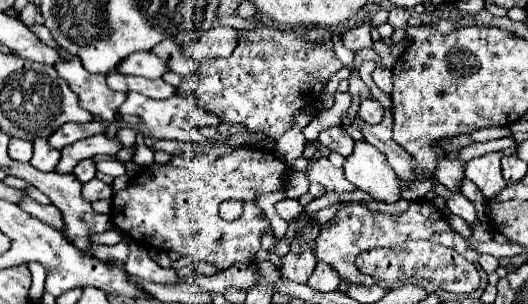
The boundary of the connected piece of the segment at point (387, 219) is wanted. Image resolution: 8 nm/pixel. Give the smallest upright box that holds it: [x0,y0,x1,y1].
[315,201,479,286]

